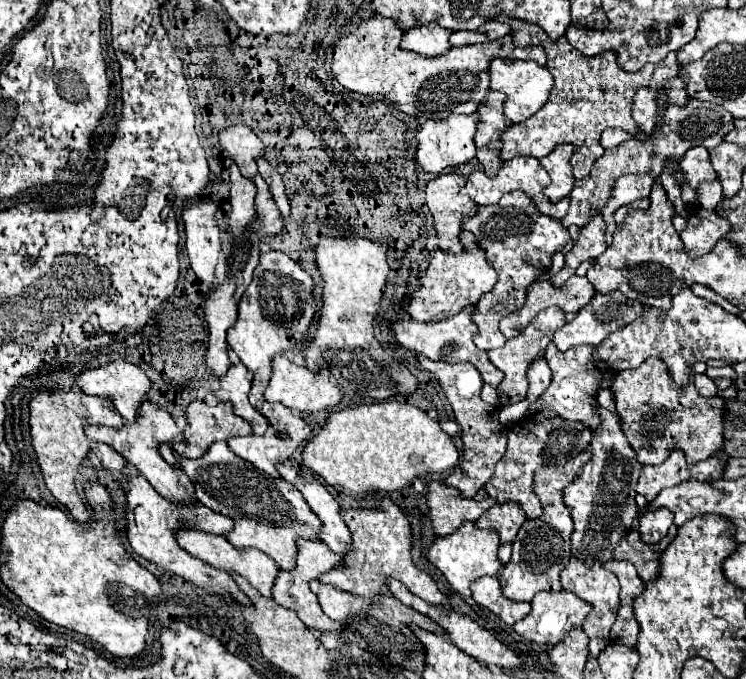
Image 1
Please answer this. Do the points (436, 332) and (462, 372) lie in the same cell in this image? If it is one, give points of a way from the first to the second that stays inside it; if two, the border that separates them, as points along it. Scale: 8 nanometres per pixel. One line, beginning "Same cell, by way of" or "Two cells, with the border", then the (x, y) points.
Two cells, with the border (417, 354), (427, 356), (430, 360), (446, 361), (450, 364), (460, 362), (473, 364), (482, 375), (483, 401), (497, 409)

